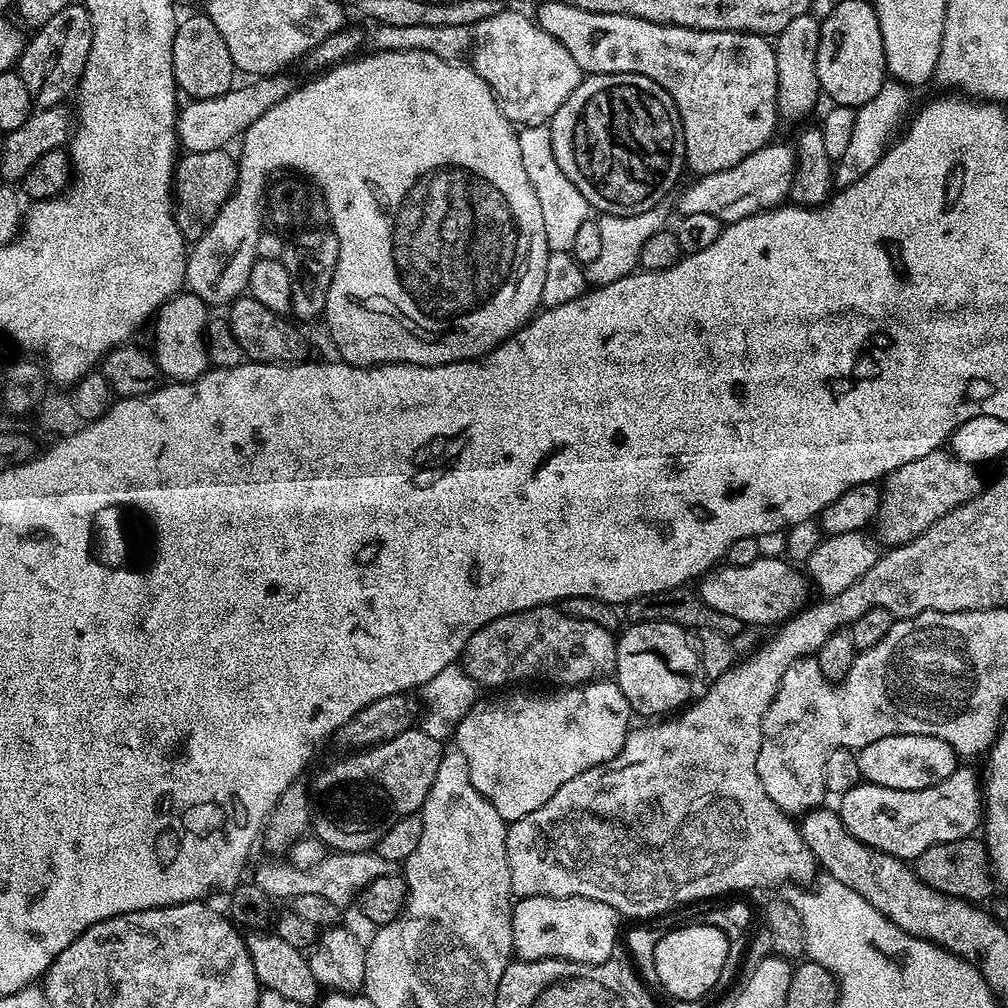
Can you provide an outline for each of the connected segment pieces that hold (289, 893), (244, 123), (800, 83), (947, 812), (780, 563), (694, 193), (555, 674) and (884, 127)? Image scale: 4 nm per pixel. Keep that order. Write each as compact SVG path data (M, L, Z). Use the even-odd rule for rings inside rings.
M369 850L367 852L337 852L329 851L322 858L322 862L312 864L309 868L294 866L284 858L268 858L256 868L254 883L262 886L266 894L276 902L291 901L302 894L322 894L322 898L330 898L334 906L341 910L353 907L358 897L365 888L368 888L378 878L393 875L397 871L397 861L387 860L380 856L379 851Z
M273 74L270 76L261 76L253 79L252 84L233 86L230 91L221 96L206 98L205 100L187 101L188 105L181 107L176 114L176 139L179 147L184 152L201 152L202 150L224 149L226 142L235 135L243 134L244 131L266 110L278 106L282 98L286 98L294 91L294 83L288 74Z
M807 12L802 15L799 15L798 18L794 18L793 21L789 23L789 25L786 26L784 30L782 30L780 33L777 33L777 36L774 40L774 47L775 47L775 61L778 65L778 94L776 95L776 110L777 113L781 117L784 116L788 120L800 120L803 118L803 116L808 116L812 112L812 107L816 104L816 99L821 99L822 93L820 90L820 83L818 82L817 78L817 48L818 48L818 42L820 41L820 23L819 19L817 17L812 16L813 13Z
M957 767L942 782L922 790L890 790L861 782L839 797L840 821L866 846L905 862L915 862L930 846L967 840L982 824L982 784L978 772Z
M761 555L748 566L720 566L704 573L698 584L698 593L706 606L738 618L745 626L752 624L773 624L793 617L805 605L804 584L806 580L791 568L787 559Z
M779 142L768 144L762 150L754 150L742 162L721 172L696 176L684 193L675 197L675 211L686 214L714 214L722 222L731 222L764 212L768 208L783 205L789 199L792 173L796 170L796 153Z
M545 606L531 608L514 614L506 614L497 620L491 620L482 626L466 642L462 653L462 667L477 686L496 690L499 684L508 684L511 680L549 680L552 686L575 686L591 684L594 680L611 677L616 671L617 637L610 629L604 629L592 621L568 617L559 607Z
M888 78L873 100L856 109L854 134L850 138L850 146L846 146L846 154L839 156L834 164L834 184L837 189L858 182L862 174L870 174L870 170L874 170L874 166L882 159L893 139L892 131L899 126L900 119L904 115L905 117L909 115L908 92L910 92L909 85Z

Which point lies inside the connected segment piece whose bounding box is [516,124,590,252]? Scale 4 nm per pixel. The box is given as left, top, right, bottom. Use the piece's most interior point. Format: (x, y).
(564, 207)

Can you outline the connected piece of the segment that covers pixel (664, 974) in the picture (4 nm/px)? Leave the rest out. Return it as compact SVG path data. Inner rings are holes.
M697 922L685 928L665 931L654 944L656 980L676 1000L700 1000L720 980L728 964L730 941L717 926Z

